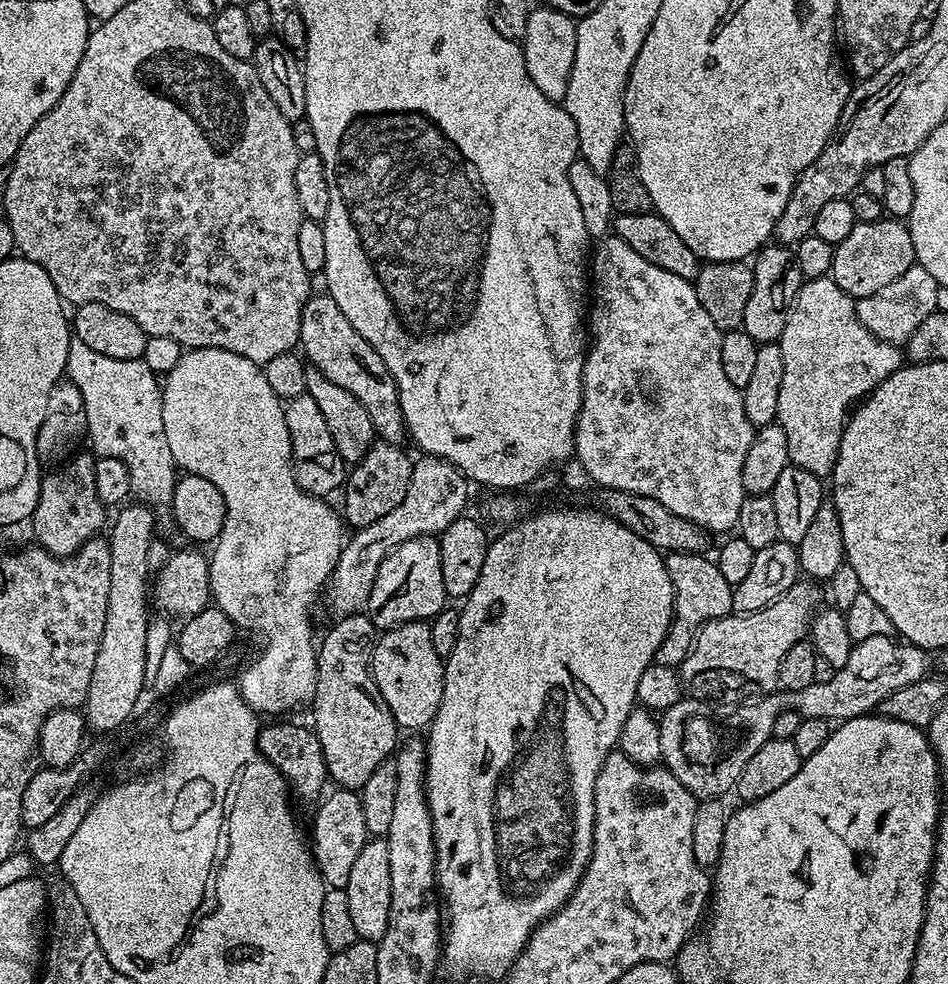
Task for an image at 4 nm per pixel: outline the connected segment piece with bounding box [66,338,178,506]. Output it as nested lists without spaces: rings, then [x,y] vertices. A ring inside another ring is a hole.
[[[73,338],[68,351],[67,379],[76,384],[82,394],[88,423],[86,440],[91,451],[97,457],[109,456],[118,458],[118,462],[126,462],[130,470],[130,486],[132,496],[137,501],[149,506],[156,504],[171,505],[174,486],[178,479],[178,469],[170,454],[170,445],[166,443],[166,426],[162,426],[162,384],[157,373],[146,366],[144,359],[123,360],[122,358],[106,358],[106,354],[98,354],[86,346],[86,342]]]

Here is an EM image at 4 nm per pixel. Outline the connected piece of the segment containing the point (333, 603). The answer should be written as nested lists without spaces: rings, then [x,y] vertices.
[[[436,456],[419,457],[413,463],[410,490],[406,490],[406,498],[402,498],[402,503],[394,506],[390,514],[378,518],[378,522],[370,522],[370,526],[353,531],[340,552],[328,588],[328,604],[332,607],[333,617],[343,618],[363,613],[368,607],[378,566],[382,566],[384,559],[402,542],[419,536],[436,536],[444,532],[450,522],[465,515],[468,488],[468,477],[448,460]]]

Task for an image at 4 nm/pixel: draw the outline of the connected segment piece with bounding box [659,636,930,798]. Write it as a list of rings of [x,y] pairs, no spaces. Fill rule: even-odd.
[[[891,636],[866,638],[853,643],[846,666],[836,669],[830,682],[811,684],[806,690],[777,690],[751,702],[740,702],[744,704],[729,712],[712,712],[708,705],[711,703],[704,698],[681,698],[659,717],[663,767],[671,770],[674,778],[678,778],[678,782],[696,797],[723,797],[723,792],[731,793],[735,789],[746,762],[750,762],[755,752],[762,750],[764,743],[772,739],[774,718],[778,718],[778,714],[797,712],[801,718],[809,716],[829,722],[867,716],[879,709],[880,703],[890,698],[894,690],[902,690],[902,686],[910,686],[929,675],[928,656],[925,649],[915,648]]]

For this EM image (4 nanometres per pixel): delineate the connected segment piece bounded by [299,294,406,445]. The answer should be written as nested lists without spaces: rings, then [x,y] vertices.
[[[327,294],[309,295],[306,306],[302,306],[302,326],[300,327],[299,347],[304,348],[303,355],[307,363],[318,369],[330,382],[342,386],[342,390],[350,390],[362,406],[366,406],[366,414],[370,414],[370,422],[374,422],[377,437],[385,444],[403,445],[406,440],[404,415],[400,405],[400,391],[390,374],[386,370],[386,362],[350,326],[350,318],[338,310],[334,298]]]

